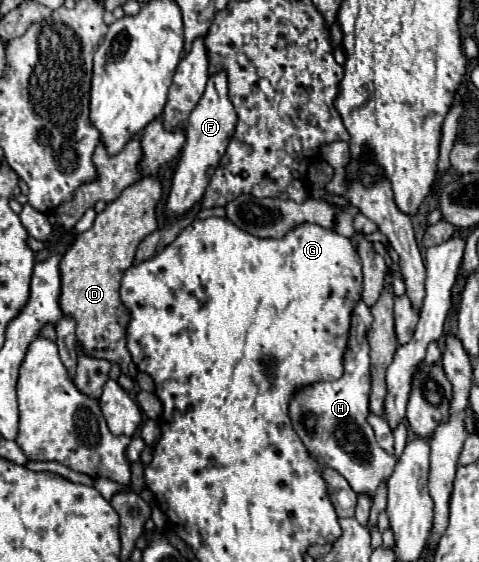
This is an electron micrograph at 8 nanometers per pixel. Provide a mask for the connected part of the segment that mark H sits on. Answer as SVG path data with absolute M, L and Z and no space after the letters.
M358 302L352 312L352 328L348 350L344 354L344 376L334 382L314 382L294 392L288 406L288 416L294 432L300 436L310 456L320 464L340 472L356 492L374 496L378 482L390 476L396 458L384 452L374 438L368 424L368 396L370 396L370 346L366 334L372 326L372 312L364 302Z

